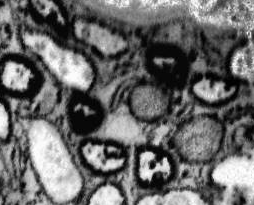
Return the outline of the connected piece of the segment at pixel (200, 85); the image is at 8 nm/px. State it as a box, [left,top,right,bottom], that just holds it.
[193,77,237,105]

